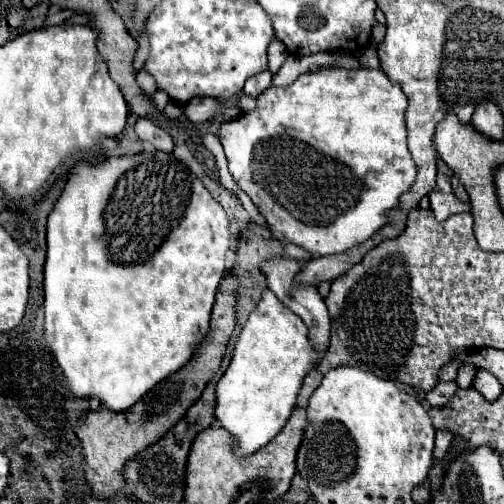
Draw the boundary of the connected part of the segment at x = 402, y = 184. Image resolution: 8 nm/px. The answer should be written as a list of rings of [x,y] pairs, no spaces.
[[[322,67],[314,73],[304,73],[300,75],[292,85],[288,87],[268,87],[260,97],[258,97],[258,105],[254,111],[244,113],[238,119],[232,119],[228,123],[224,123],[220,127],[220,141],[224,145],[226,151],[226,159],[228,159],[228,171],[232,175],[232,179],[236,181],[236,185],[252,199],[252,203],[258,207],[260,215],[266,219],[266,223],[270,225],[272,235],[280,241],[280,243],[294,243],[298,247],[304,247],[310,255],[336,255],[336,253],[344,253],[354,245],[360,245],[362,241],[366,241],[372,233],[376,233],[376,229],[380,229],[382,225],[386,225],[386,211],[390,211],[392,207],[398,205],[398,197],[410,189],[410,185],[416,179],[416,165],[412,161],[412,155],[408,151],[406,145],[406,95],[402,93],[398,83],[392,83],[380,69],[340,69],[340,67]]]

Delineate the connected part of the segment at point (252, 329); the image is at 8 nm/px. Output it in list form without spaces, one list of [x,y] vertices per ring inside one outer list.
[[[266,289],[250,313],[234,347],[232,361],[216,385],[214,417],[232,435],[236,457],[262,449],[286,425],[296,395],[308,371],[316,367],[318,353],[308,341],[308,329],[280,299]]]

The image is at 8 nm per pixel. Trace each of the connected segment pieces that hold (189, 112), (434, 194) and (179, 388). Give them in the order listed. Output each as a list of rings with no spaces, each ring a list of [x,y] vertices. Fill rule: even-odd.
[[[194,97],[186,103],[186,117],[194,123],[202,123],[208,121],[212,117],[216,117],[222,111],[220,101],[212,99],[212,97]]]
[[[438,173],[436,187],[430,191],[428,197],[430,197],[430,209],[432,209],[432,213],[438,221],[444,221],[444,219],[448,219],[450,215],[456,215],[456,213],[470,211],[468,203],[462,203],[460,199],[456,199],[448,179],[442,173]]]
[[[232,271],[220,281],[216,303],[212,309],[212,321],[210,321],[210,333],[204,337],[204,341],[196,347],[192,359],[178,369],[176,373],[168,375],[164,381],[160,381],[154,389],[150,389],[136,405],[130,409],[116,413],[108,407],[100,405],[98,411],[88,411],[80,417],[76,425],[76,435],[82,441],[84,447],[84,473],[86,481],[92,487],[96,497],[112,497],[118,489],[124,487],[122,479],[122,467],[128,459],[132,459],[140,449],[152,445],[156,437],[162,437],[170,425],[176,425],[180,417],[188,411],[188,407],[202,395],[206,383],[216,375],[220,369],[222,357],[226,353],[228,339],[236,327],[236,279]]]

